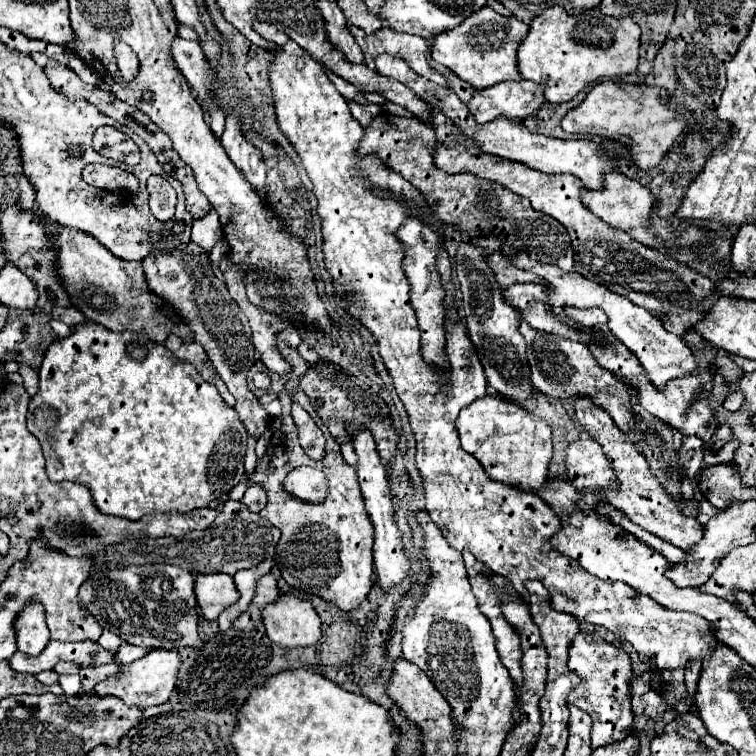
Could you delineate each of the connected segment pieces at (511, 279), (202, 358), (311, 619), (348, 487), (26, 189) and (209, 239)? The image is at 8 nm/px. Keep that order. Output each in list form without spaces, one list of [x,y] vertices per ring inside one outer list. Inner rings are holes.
[[[499,249],[489,257],[489,265],[493,267],[493,271],[497,271],[497,281],[501,283],[501,287],[511,287],[515,283],[537,283],[537,281],[545,285],[545,279],[515,267]]]
[[[181,343],[177,349],[175,349],[175,355],[179,359],[185,359],[189,363],[193,363],[197,367],[197,371],[201,373],[201,377],[205,381],[209,381],[211,385],[215,385],[223,397],[223,401],[233,407],[233,395],[229,395],[229,389],[225,387],[225,383],[221,383],[221,377],[213,371],[213,363],[209,363],[207,355],[205,355],[205,349],[199,345],[199,343]]]
[[[281,595],[263,611],[267,637],[281,647],[315,647],[321,641],[321,619],[309,601]]]
[[[285,343],[279,345],[279,351],[293,365],[293,373],[289,375],[289,379],[269,373],[271,385],[263,391],[279,395],[279,401],[283,403],[283,413],[279,417],[271,419],[269,427],[273,431],[273,437],[269,439],[265,457],[257,463],[257,469],[253,473],[253,483],[261,483],[263,487],[267,487],[265,491],[267,491],[267,503],[269,503],[269,521],[277,529],[281,529],[281,539],[275,547],[275,563],[281,571],[281,577],[287,581],[289,587],[293,587],[301,593],[307,591],[309,595],[317,595],[317,597],[337,605],[341,611],[353,611],[365,601],[367,593],[373,587],[375,529],[373,529],[373,523],[369,521],[355,469],[351,465],[347,465],[347,461],[341,455],[339,445],[329,435],[323,421],[315,415],[305,393],[297,387],[297,379],[309,367],[307,361]],[[293,403],[299,403],[313,417],[313,421],[319,425],[319,429],[327,437],[325,457],[319,461],[311,459],[299,443],[297,427],[291,417]],[[299,457],[303,457],[303,461]],[[299,465],[307,465],[307,467],[313,467],[313,469],[319,469],[325,473],[327,497],[321,503],[301,501],[293,493],[285,491],[283,481]]]
[[[25,175],[19,181],[19,189],[21,189],[21,193],[19,193],[19,205],[23,209],[35,209],[35,189],[33,189],[31,181]]]
[[[211,209],[209,215],[205,219],[197,219],[193,223],[193,229],[191,229],[191,239],[205,247],[205,251],[211,251],[211,247],[221,239],[221,225],[219,225],[219,217],[217,213]]]

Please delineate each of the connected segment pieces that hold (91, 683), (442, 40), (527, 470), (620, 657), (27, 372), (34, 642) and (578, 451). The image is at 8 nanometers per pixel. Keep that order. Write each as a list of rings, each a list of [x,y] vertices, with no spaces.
[[[109,663],[109,665],[101,665],[101,667],[85,667],[79,671],[79,677],[83,681],[83,693],[91,693],[93,687],[105,679],[105,677],[117,677],[119,671],[123,669],[121,663]]]
[[[483,7],[453,31],[437,35],[431,55],[437,63],[449,67],[475,89],[485,89],[501,81],[521,81],[523,77],[517,67],[517,49],[527,33],[529,25],[517,17],[503,17],[491,7]]]
[[[485,395],[469,403],[459,419],[457,431],[461,437],[461,447],[473,453],[489,479],[521,487],[525,491],[539,491],[547,483],[549,465],[551,465],[551,427],[515,403],[505,403],[495,395]]]
[[[579,633],[573,639],[573,647],[569,649],[569,669],[581,675],[581,687],[575,687],[575,691],[571,691],[569,703],[593,717],[593,731],[591,731],[593,749],[625,739],[627,727],[631,727],[635,717],[631,709],[633,669],[629,655],[617,649],[615,645],[607,643],[599,635]]]
[[[21,365],[19,375],[23,377],[23,387],[25,387],[27,393],[33,397],[33,395],[37,393],[37,389],[39,389],[39,375],[37,375],[37,371],[31,369],[29,365]]]
[[[37,601],[27,603],[13,623],[17,649],[27,655],[39,655],[49,643],[49,627],[45,623],[45,607]]]
[[[579,439],[571,443],[565,461],[569,475],[573,475],[573,485],[579,491],[589,491],[595,495],[603,487],[615,489],[619,485],[613,465],[595,439]]]

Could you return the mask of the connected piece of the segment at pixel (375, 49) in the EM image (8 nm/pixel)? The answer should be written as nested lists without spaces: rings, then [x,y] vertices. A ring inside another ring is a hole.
[[[351,27],[349,31],[357,39],[357,45],[361,47],[363,55],[373,57],[373,59],[379,53],[389,53],[389,55],[401,57],[419,75],[427,77],[429,81],[433,81],[441,87],[449,87],[449,81],[427,63],[427,41],[423,37],[399,33],[399,31],[393,31],[391,27],[381,27],[379,31],[375,31],[371,35],[365,35],[365,31],[355,29],[355,27]]]

